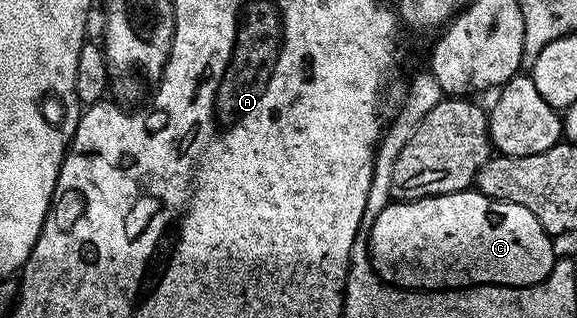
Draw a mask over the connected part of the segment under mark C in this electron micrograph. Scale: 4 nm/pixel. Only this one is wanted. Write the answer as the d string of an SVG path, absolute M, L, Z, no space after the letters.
M476 191L463 193L448 193L438 197L424 197L418 201L393 201L375 219L375 223L367 230L369 234L369 256L373 262L373 269L381 276L381 280L388 285L396 285L398 289L419 289L422 291L440 291L442 289L460 289L475 285L508 285L510 287L524 287L537 285L552 271L555 254L550 234L545 232L544 227L535 219L531 211L519 207L519 203L507 203L496 201L490 197L484 197Z

